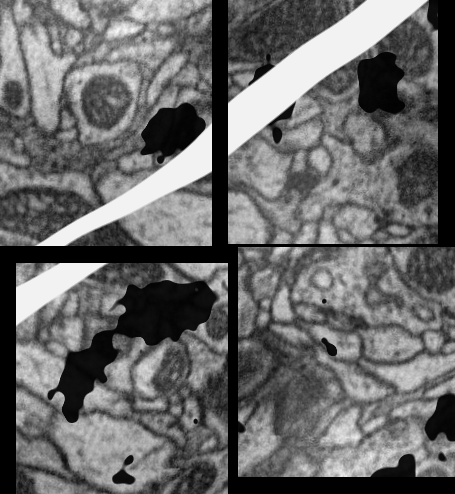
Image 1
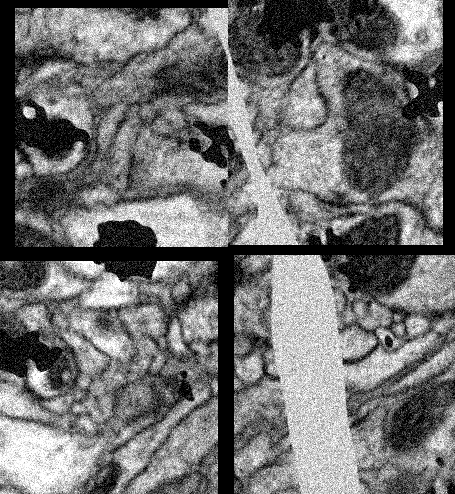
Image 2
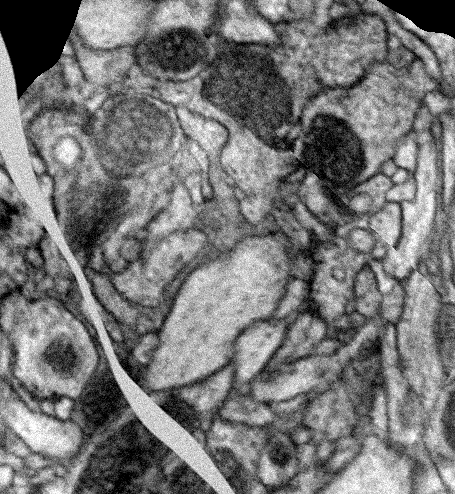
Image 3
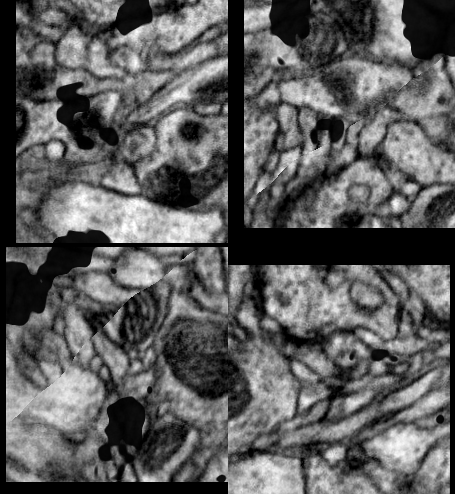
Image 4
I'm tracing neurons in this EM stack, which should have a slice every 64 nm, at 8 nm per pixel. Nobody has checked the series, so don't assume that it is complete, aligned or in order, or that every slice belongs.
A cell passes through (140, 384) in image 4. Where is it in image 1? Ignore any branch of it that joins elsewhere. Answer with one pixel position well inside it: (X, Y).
(193, 411)

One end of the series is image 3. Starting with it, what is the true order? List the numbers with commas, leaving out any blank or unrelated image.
3, 2, 1, 4

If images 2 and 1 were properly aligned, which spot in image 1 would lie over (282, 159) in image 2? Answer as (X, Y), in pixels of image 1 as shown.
(344, 175)

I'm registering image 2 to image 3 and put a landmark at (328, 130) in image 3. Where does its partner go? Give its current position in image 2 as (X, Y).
(385, 234)

